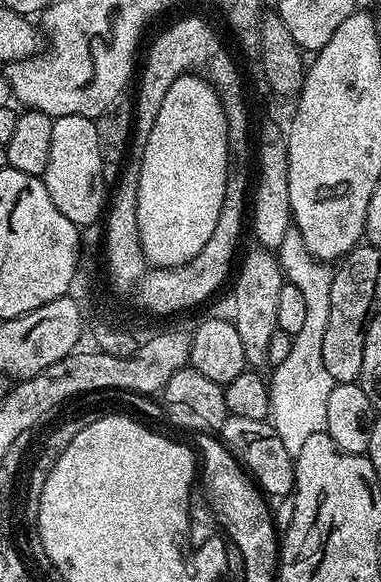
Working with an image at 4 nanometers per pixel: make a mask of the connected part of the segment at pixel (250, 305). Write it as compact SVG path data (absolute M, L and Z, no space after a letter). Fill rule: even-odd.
M253 250L248 252L243 259L241 256L236 267L236 274L232 279L232 284L234 283L232 321L236 325L236 333L240 333L240 341L244 345L244 357L247 364L251 368L262 369L267 366L268 341L272 341L274 332L278 330L276 301L280 298L284 276L273 250Z

